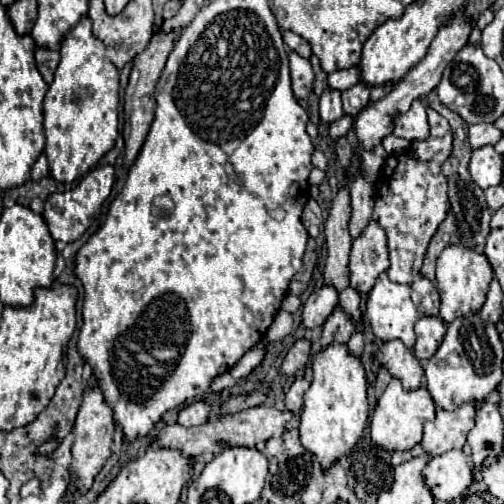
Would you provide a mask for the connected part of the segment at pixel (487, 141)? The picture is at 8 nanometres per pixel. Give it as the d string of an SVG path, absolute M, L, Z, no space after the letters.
M491 123L469 125L469 145L473 149L483 147L483 145L495 145L501 137L503 137L503 133Z

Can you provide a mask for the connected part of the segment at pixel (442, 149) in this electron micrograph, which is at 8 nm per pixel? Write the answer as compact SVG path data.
M427 109L427 115L431 123L431 135L427 141L413 143L417 159L413 159L411 155L391 155L385 161L377 185L373 219L377 219L387 233L391 261L389 279L395 283L411 283L419 275L427 245L449 209L447 181L441 175L441 163L451 153L453 133L449 129L447 119L441 117L437 111Z

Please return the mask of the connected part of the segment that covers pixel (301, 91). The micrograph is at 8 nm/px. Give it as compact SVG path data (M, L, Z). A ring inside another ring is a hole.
M289 53L289 61L291 61L291 83L293 83L293 95L297 99L307 99L307 95L313 89L313 69L311 63L303 57L299 57L297 53Z

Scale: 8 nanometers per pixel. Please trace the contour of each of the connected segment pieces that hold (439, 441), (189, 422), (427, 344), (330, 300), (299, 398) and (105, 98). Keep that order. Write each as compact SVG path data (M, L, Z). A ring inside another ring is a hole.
M485 399L471 401L471 403L461 403L455 411L437 411L437 417L433 421L425 423L423 431L423 449L441 455L451 449L461 449L467 441L469 429L475 425L475 415L479 411L479 403Z
M195 401L181 409L177 423L183 427L193 427L193 425L203 425L209 421L209 411L211 407L205 401Z
M421 317L415 323L417 343L413 347L413 353L417 359L425 361L433 357L433 353L439 349L443 335L445 335L445 323L439 317Z
M323 285L321 289L313 291L307 303L303 305L303 325L307 329L323 325L337 305L339 305L337 289L331 285Z
M295 379L291 383L291 387L285 393L285 409L299 413L303 407L303 395L309 389L309 381L307 379Z
M89 17L81 19L77 27L67 33L59 53L61 63L43 101L43 129L47 137L45 155L49 159L51 177L57 183L75 183L87 171L91 171L91 167L95 167L95 163L115 145L119 136L119 71L109 61L103 43L93 37Z

